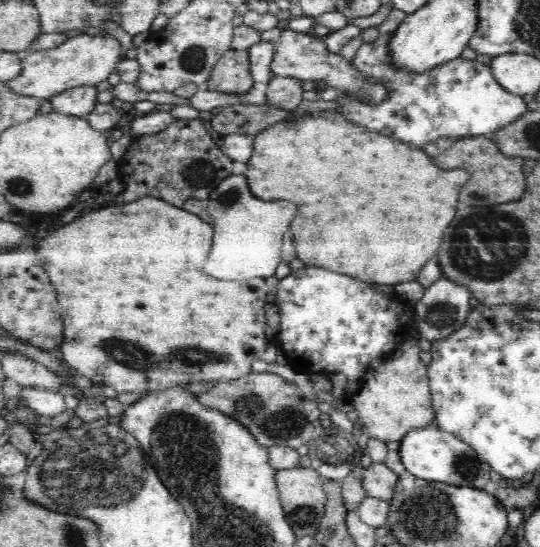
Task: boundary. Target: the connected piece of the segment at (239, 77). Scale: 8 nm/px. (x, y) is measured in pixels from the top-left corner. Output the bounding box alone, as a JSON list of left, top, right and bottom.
[205,49,253,94]

